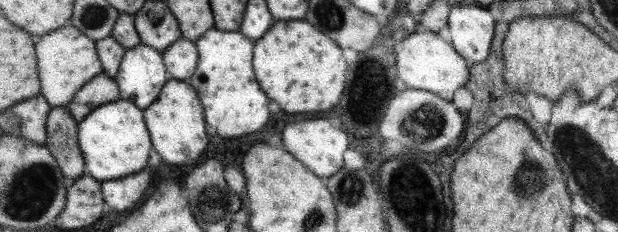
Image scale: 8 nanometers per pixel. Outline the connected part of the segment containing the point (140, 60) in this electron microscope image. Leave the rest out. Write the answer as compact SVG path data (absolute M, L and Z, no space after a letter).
M140 42L126 49L113 79L119 91L119 99L132 101L144 109L155 102L169 76L162 53Z

